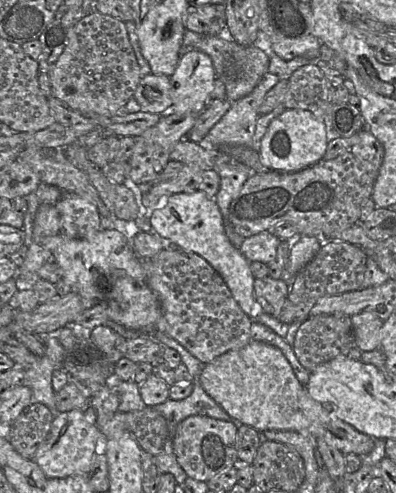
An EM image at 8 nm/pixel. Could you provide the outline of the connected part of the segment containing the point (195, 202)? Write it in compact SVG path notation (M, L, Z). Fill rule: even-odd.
M200 190L173 194L154 208L150 216L150 224L161 237L170 240L180 249L205 259L223 278L244 313L252 320L256 318L258 309L253 289L255 277L251 272L250 262L240 249L235 248L229 241L215 199Z

